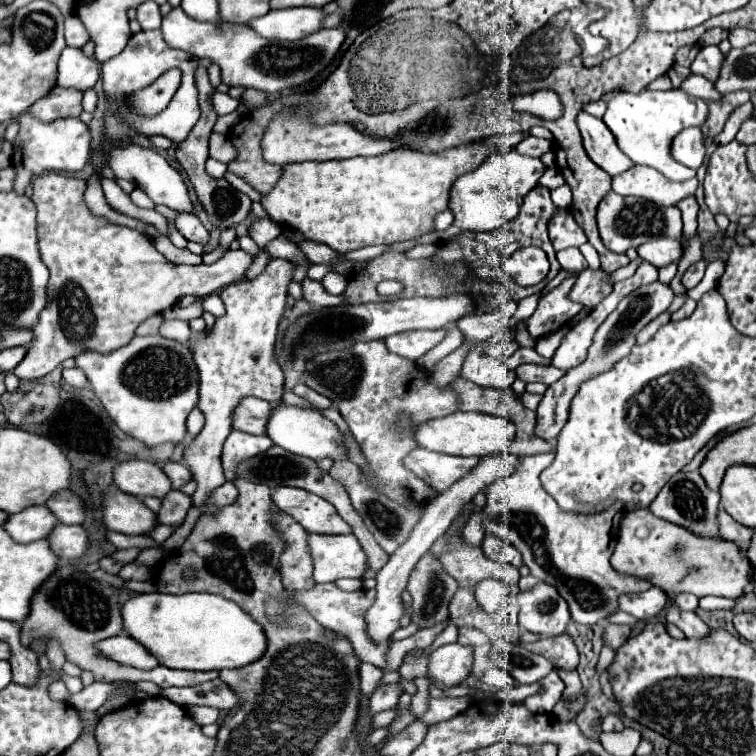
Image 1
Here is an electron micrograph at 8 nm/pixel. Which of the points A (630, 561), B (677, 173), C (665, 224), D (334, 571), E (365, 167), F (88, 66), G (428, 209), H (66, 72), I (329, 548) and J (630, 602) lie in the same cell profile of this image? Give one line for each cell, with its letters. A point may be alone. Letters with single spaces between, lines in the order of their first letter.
A
B
C
D I
E G
F H
J

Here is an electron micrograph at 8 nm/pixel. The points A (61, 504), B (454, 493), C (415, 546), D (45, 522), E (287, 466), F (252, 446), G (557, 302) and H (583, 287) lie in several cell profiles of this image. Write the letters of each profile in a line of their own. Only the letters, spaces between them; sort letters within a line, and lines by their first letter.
A
B C
D
E
F
G
H

